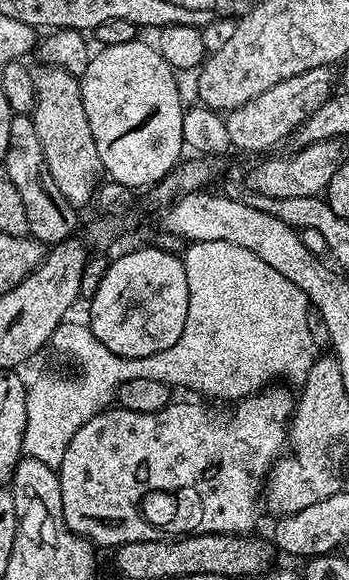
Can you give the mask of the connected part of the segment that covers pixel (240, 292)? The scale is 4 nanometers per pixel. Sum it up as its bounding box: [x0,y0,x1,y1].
[23,241,317,467]

